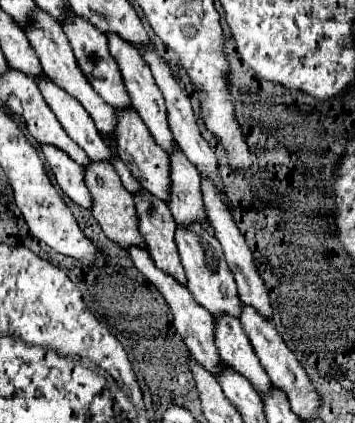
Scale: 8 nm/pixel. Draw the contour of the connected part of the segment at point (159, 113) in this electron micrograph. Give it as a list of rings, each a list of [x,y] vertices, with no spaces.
[[[108,35],[108,43],[110,43],[110,53],[112,57],[116,59],[120,71],[122,71],[122,79],[124,79],[124,85],[126,85],[126,91],[130,95],[130,101],[134,105],[134,109],[138,111],[138,115],[142,117],[142,121],[146,123],[148,131],[154,135],[156,143],[168,153],[172,155],[176,151],[176,141],[174,137],[170,135],[170,127],[166,123],[166,105],[164,105],[164,99],[162,99],[162,93],[158,91],[158,85],[154,83],[154,77],[150,75],[150,67],[148,63],[138,55],[138,51],[134,51],[134,47],[130,47],[126,41],[122,41],[118,35]]]

